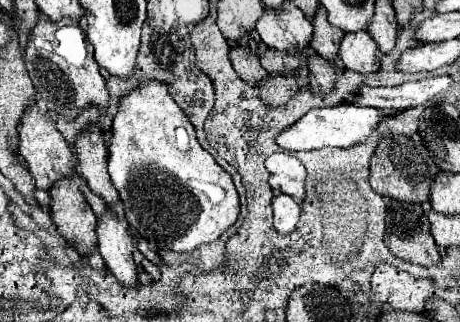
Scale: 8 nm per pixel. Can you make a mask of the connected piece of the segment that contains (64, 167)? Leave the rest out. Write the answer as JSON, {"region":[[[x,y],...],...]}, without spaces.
{"region":[[[32,99],[32,103],[28,103],[28,109],[24,111],[24,115],[22,115],[20,123],[18,123],[18,135],[20,135],[18,151],[28,161],[30,173],[32,173],[34,183],[36,183],[38,189],[48,191],[48,187],[56,179],[66,177],[66,175],[70,175],[74,171],[76,163],[72,159],[72,149],[64,141],[62,133],[56,129],[56,123],[50,117],[46,117],[46,115],[40,113],[36,99]]]}

